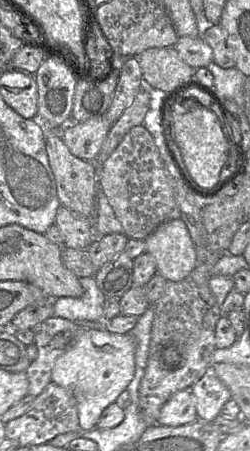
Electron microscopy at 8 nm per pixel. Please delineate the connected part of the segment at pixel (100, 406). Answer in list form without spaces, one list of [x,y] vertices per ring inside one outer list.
[[[81,328],[68,350],[55,362],[51,379],[69,390],[77,404],[81,431],[97,427],[101,413],[127,388],[135,375],[135,341],[129,333]]]

